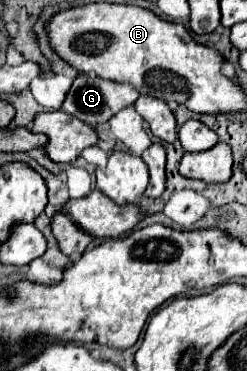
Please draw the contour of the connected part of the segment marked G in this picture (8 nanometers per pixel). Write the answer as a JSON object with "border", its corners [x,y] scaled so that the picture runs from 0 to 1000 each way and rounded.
{"border":[[[320,199],[255,275],[255,302],[360,340],[441,329],[474,302],[538,286],[571,253],[530,226],[433,221],[417,210]]]}

